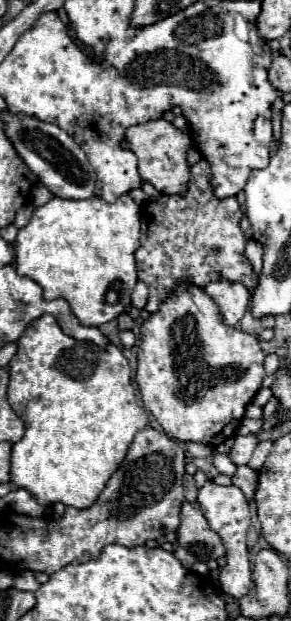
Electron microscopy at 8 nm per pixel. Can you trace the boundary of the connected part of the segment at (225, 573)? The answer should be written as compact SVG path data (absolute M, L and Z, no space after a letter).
M206 481L206 485L198 493L198 503L200 503L200 509L202 509L204 517L208 519L210 527L222 537L222 541L226 545L226 567L220 569L220 587L224 593L232 595L234 599L240 599L252 587L250 559L248 559L248 547L246 547L246 531L250 527L248 501L246 501L244 493L234 485L220 487L220 485L214 485L212 481Z

